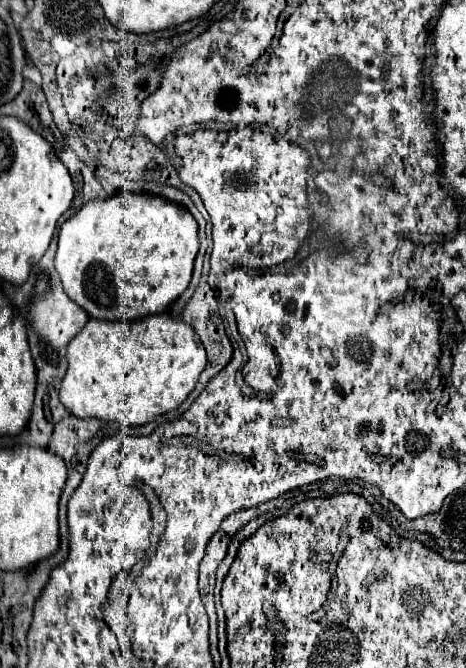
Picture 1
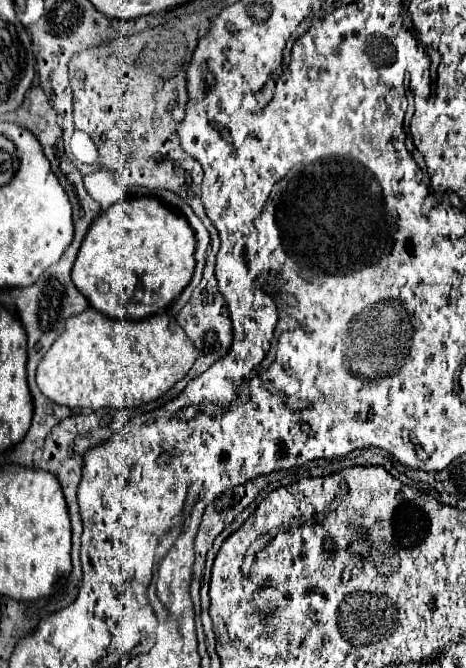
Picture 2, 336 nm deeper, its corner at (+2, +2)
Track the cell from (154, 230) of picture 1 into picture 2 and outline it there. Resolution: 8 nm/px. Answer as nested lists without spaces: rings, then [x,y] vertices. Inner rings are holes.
[[[126,197],[114,203],[106,213],[100,213],[90,225],[72,267],[72,281],[96,311],[114,317],[122,315],[126,319],[144,319],[164,311],[190,283],[196,263],[194,249],[194,231],[184,217],[172,213],[154,197]]]

